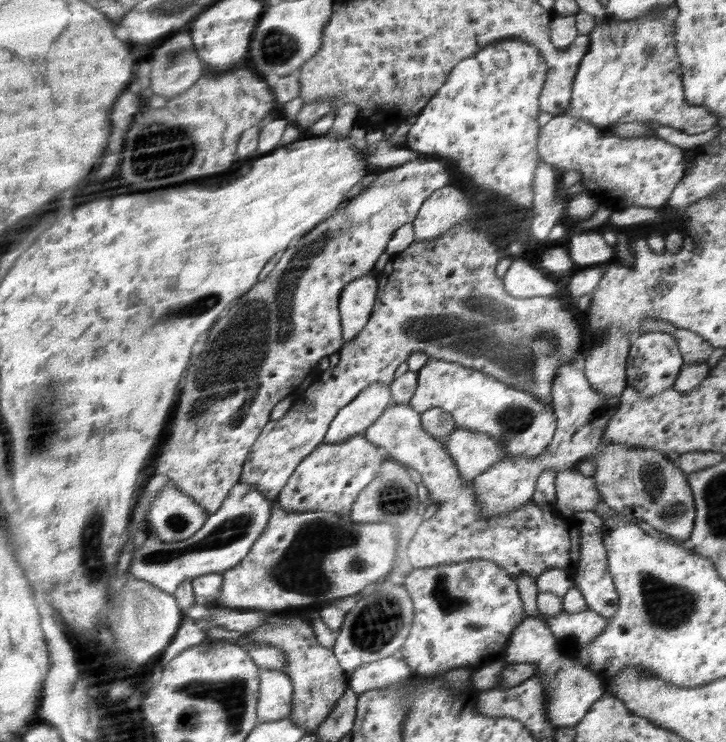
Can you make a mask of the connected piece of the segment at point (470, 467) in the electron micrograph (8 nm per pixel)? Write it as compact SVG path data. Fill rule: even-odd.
M456 426L445 449L456 461L463 482L473 482L506 457L505 446L480 431Z

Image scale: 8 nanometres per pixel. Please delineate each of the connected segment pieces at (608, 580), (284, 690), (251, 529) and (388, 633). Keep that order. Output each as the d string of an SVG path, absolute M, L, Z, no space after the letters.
M594 510L578 511L574 514L581 524L581 564L576 564L572 572L572 579L576 588L580 590L587 608L594 610L604 619L610 620L619 608L619 596L615 589L614 579L609 571L607 552L600 540L602 533L602 518Z
M263 668L258 699L260 721L289 718L293 712L293 684L285 671Z
M237 481L220 510L209 515L208 522L196 535L190 536L188 540L167 543L153 534L148 538L146 548L138 551L137 563L127 563L127 568L136 579L148 581L158 589L172 594L182 580L226 572L240 564L254 546L254 542L262 536L275 501L276 499L264 497L256 484Z
M385 581L366 598L358 601L345 618L344 626L337 632L332 652L348 678L362 664L373 663L388 656L397 655L409 635L413 612L409 590L402 584Z

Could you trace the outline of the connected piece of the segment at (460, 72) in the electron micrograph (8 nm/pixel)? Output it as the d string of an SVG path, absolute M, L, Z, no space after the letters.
M506 39L500 43L492 44L484 50L477 52L476 55L470 56L469 59L462 60L456 67L453 68L452 74L449 75L448 82L444 84L429 100L424 110L417 116L417 120L411 126L408 132L408 140L406 145L413 151L419 153L437 154L438 156L451 162L456 168L457 174L464 176L468 182L472 182L478 190L494 194L496 198L500 198L501 204L508 205L516 211L531 210L534 200L534 176L537 174L538 162L542 159L538 154L537 142L541 137L541 127L538 123L538 114L540 114L540 93L545 87L545 80L548 78L548 65L545 58L541 54L541 50L536 45L530 44L528 40Z

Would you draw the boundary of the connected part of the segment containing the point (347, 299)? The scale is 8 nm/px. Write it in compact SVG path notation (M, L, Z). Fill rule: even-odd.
M374 272L352 280L342 290L338 302L342 324L342 346L354 341L360 332L364 331L364 324L368 324L368 320L373 320L372 310L376 302L376 290L378 290L378 281Z

